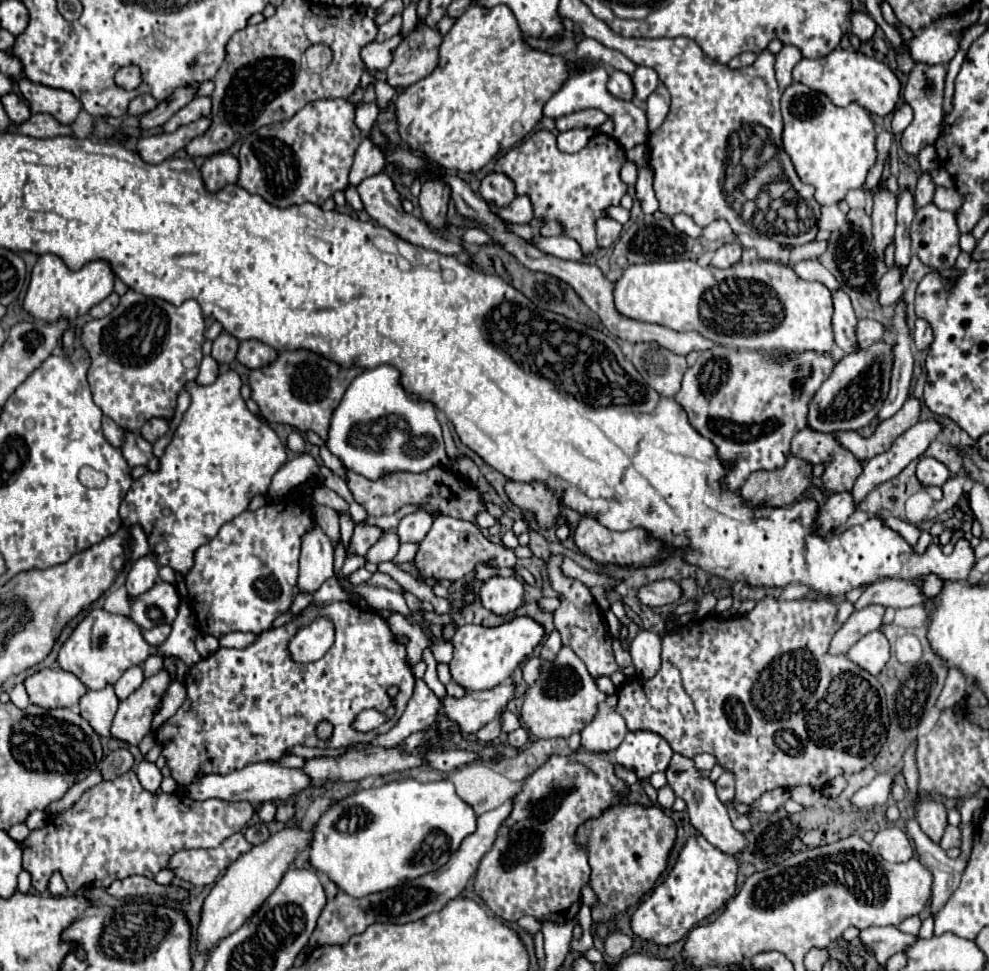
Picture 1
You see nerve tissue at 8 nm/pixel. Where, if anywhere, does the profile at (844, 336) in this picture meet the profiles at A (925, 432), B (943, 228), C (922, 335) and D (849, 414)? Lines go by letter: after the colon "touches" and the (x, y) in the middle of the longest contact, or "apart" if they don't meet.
A: apart
B: apart
C: apart
D: touches (852, 352)

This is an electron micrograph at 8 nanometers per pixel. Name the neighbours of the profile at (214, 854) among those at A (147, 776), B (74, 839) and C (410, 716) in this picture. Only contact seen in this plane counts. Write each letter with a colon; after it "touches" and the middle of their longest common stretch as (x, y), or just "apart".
A: apart
B: touches (203, 847)
C: apart

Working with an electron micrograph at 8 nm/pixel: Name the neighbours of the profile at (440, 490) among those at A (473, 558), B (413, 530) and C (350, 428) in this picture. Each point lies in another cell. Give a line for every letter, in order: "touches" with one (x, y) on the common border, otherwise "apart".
A: touches (454, 517)
B: touches (428, 513)
C: touches (396, 471)

